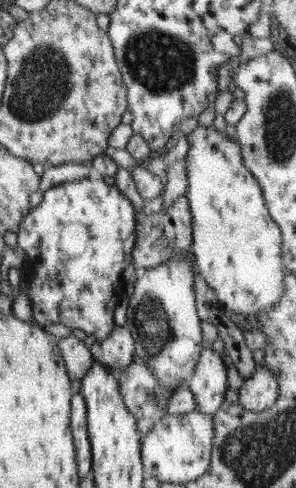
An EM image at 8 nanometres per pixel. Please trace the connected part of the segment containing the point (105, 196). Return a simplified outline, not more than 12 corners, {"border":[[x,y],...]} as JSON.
{"border":[[92,175],[17,231],[36,324],[104,340],[135,206]]}

